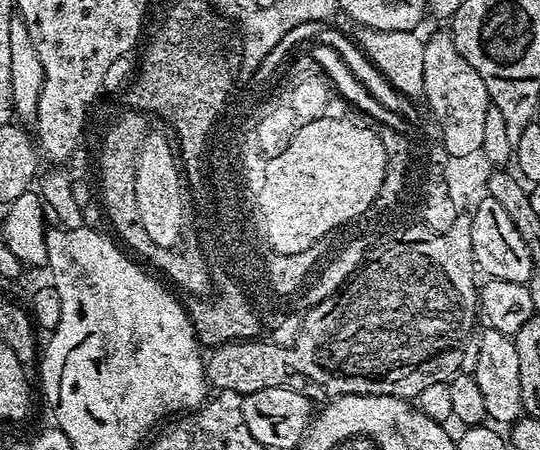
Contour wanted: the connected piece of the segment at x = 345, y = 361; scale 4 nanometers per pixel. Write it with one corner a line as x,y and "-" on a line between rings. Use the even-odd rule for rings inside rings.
466,211
459,212
456,223
448,227
448,231
437,233
431,229
414,226
413,232
408,232
400,239
391,241
382,241
365,258
358,269
351,274
350,278
336,293
331,293
325,298
323,305
314,305
307,313
301,314
301,325
299,334
296,335
292,345
276,345
270,339
251,339
235,340
229,344
219,345
205,358
207,382
215,390
236,391
240,394
248,394
252,391
264,391
264,387
276,387
277,385
286,385
286,372
291,369
294,373
299,373
302,377
307,377
314,385
319,385
322,389
327,389
330,395
334,397
343,397
344,395
388,395
389,397
400,397
406,400
416,399
421,391
424,391
431,384
449,381
455,373
459,372
462,361
462,353
465,346
470,341
469,333
474,325
474,319
477,320
478,297
477,292
480,288
479,282
474,282
474,273
476,266
474,263
474,252
472,251
472,223
471,214

